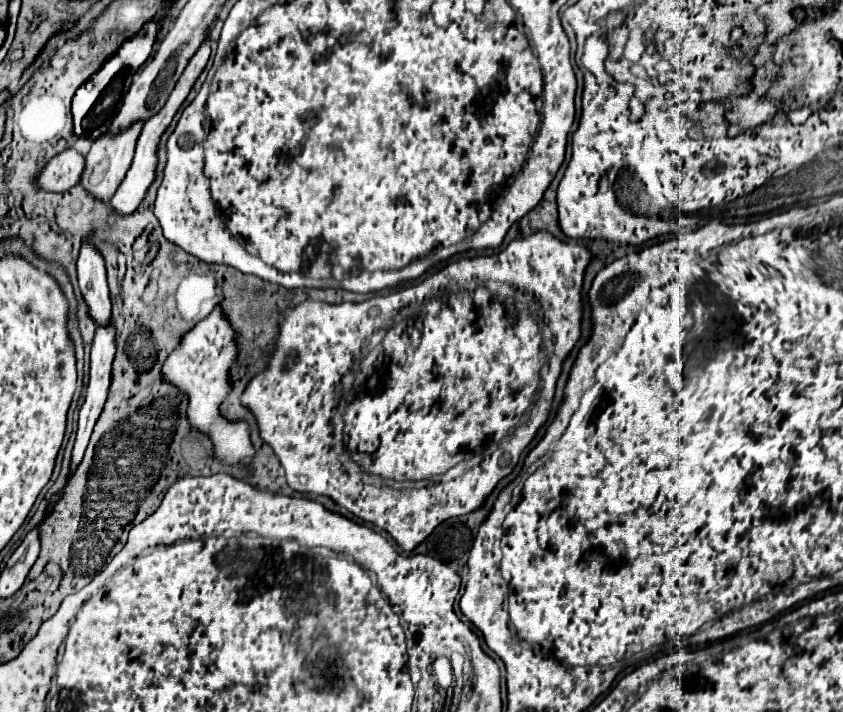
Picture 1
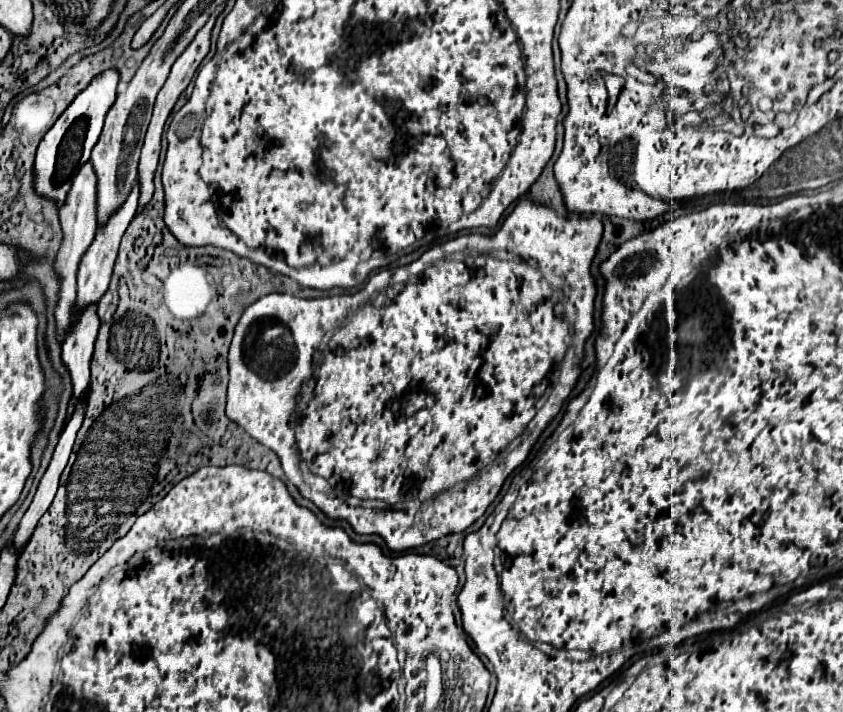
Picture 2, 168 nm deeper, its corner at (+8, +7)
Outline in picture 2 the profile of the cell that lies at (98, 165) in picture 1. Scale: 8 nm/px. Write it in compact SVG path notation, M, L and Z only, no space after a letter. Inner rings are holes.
M85 163L81 167L81 171L77 173L77 177L73 179L73 187L69 191L67 203L59 209L59 221L61 221L61 231L63 231L63 243L61 249L57 253L57 261L53 263L53 271L57 273L57 277L61 277L61 289L59 289L59 301L55 307L55 325L57 325L57 341L61 343L65 337L65 331L69 327L69 319L71 319L71 311L73 311L73 303L75 303L75 291L77 291L77 269L81 263L81 257L85 255L85 251L89 249L89 245L95 239L95 231L97 231L97 177L93 173L91 163Z

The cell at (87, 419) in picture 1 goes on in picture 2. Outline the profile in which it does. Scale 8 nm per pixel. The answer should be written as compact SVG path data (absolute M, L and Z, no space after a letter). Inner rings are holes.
M79 403L77 409L75 409L75 413L73 413L73 417L71 417L71 421L67 423L67 427L63 429L63 433L59 437L59 443L55 447L51 463L49 463L49 467L47 467L47 471L45 471L45 475L43 475L43 479L41 479L41 483L37 487L37 493L35 493L35 497L33 497L27 513L23 515L21 525L17 529L17 533L15 533L15 537L13 537L13 541L19 547L27 545L25 541L31 539L37 521L49 509L49 505L51 505L51 501L53 501L53 497L57 493L59 477L61 477L61 473L63 473L63 469L67 465L67 459L71 455L71 449L73 449L73 443L75 443L75 435L77 435L79 427L81 427L83 413L85 413L85 403Z

